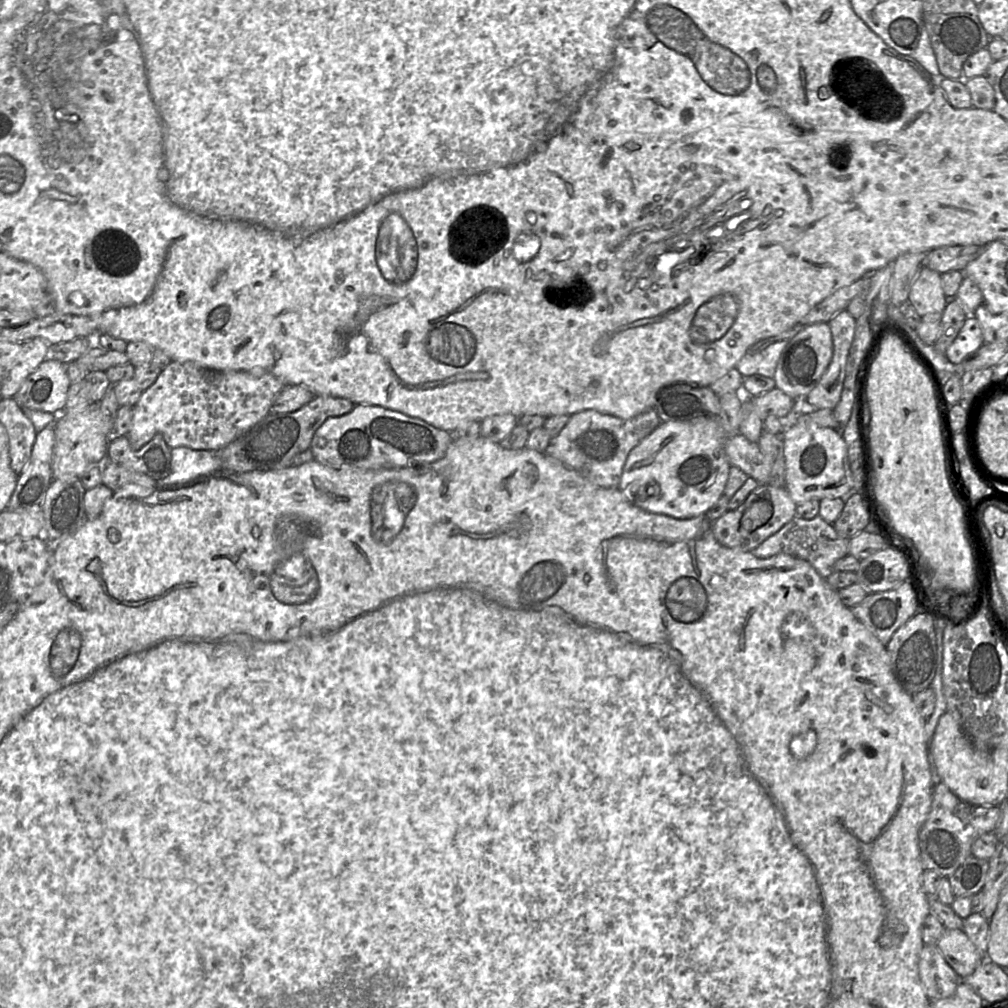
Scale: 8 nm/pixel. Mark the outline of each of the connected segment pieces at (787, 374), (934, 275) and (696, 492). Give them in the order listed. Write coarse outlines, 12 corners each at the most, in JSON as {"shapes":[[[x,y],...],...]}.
{"shapes":[[[827,322],[805,326],[786,345],[776,388],[805,398],[833,356]],[[922,267],[908,303],[920,316],[941,313],[941,274]],[[718,418],[661,422],[628,454],[617,488],[678,519],[724,494]]]}

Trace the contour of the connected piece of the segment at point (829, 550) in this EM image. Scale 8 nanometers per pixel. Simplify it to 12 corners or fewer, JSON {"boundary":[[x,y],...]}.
{"boundary":[[795,516],[751,551],[758,558],[788,554],[826,579],[849,555],[821,516]]}

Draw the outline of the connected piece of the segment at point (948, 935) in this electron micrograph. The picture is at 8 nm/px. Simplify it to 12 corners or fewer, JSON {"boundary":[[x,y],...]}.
{"boundary":[[946,929],[937,947],[960,978],[984,959],[962,929]]}

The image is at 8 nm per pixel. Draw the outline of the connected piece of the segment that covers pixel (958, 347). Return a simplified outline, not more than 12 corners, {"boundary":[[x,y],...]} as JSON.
{"boundary":[[969,315],[946,351],[955,366],[984,344],[979,321]]}

